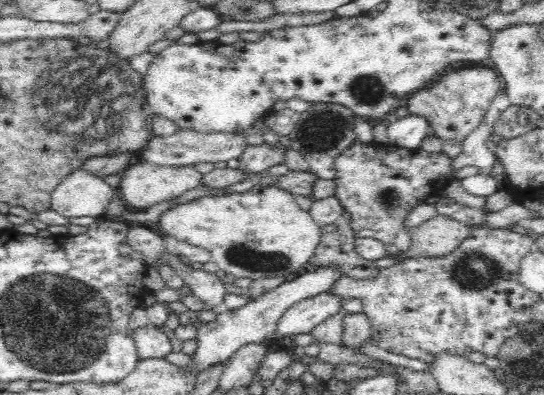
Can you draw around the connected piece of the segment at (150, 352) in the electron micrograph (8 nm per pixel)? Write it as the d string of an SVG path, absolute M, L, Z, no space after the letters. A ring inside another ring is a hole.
M145 326L133 331L133 338L141 360L164 359L173 353L170 338L160 328Z

